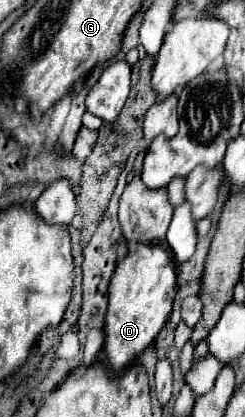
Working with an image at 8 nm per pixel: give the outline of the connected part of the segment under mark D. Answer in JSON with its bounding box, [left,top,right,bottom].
[104,243,176,371]

